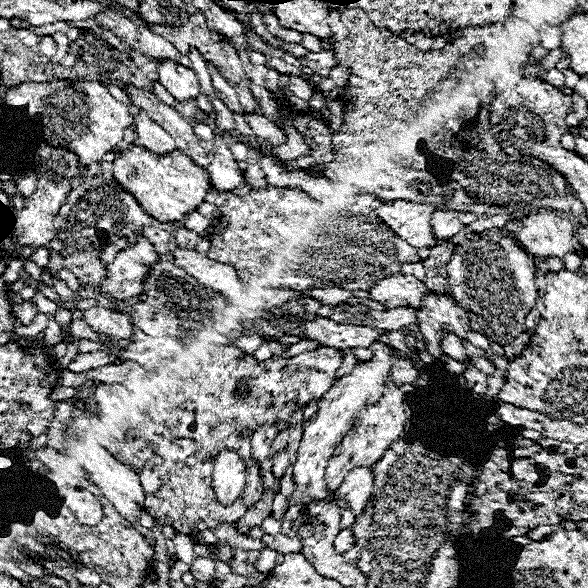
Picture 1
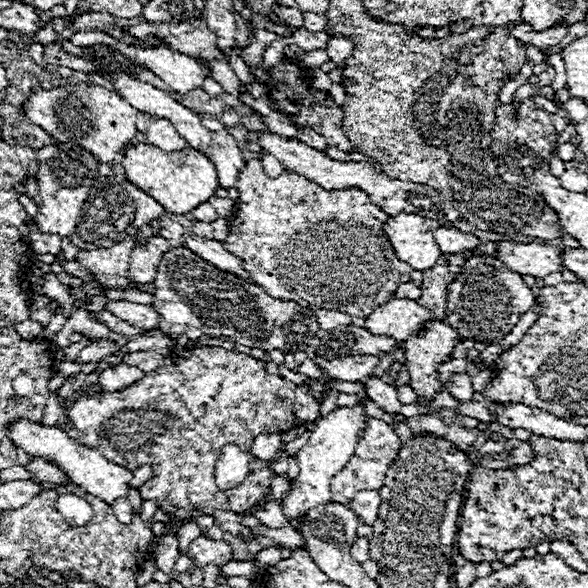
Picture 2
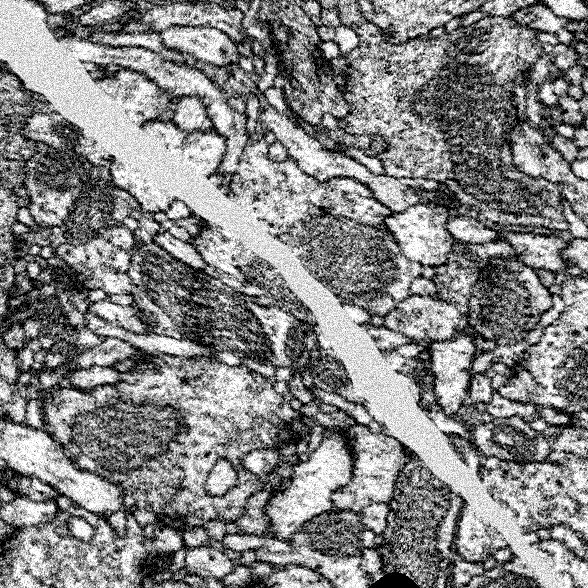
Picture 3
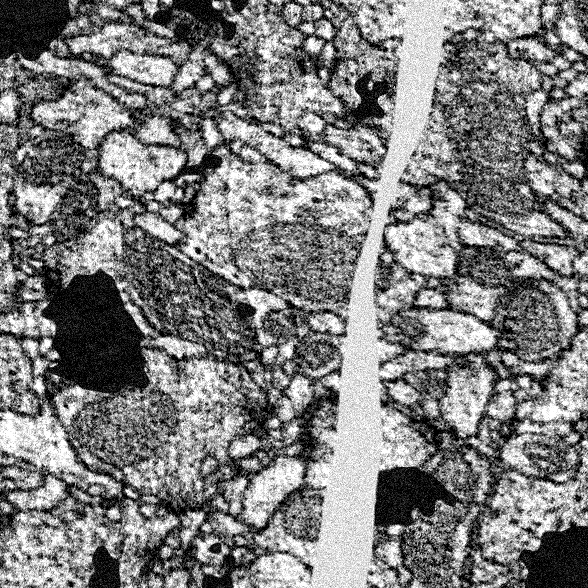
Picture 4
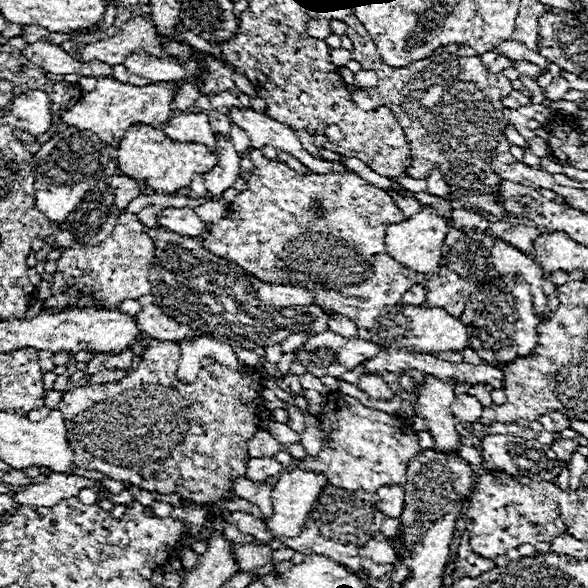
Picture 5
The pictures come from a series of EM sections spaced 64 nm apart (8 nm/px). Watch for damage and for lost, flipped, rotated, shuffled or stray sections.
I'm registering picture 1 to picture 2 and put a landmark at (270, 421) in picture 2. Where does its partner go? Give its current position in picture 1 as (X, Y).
(265, 412)

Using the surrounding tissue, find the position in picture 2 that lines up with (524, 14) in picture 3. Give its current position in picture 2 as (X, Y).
(508, 31)

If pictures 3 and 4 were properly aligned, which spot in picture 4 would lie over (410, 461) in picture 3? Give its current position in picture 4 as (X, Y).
(436, 450)

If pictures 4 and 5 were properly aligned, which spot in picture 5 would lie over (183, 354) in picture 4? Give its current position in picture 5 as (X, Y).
(194, 350)

